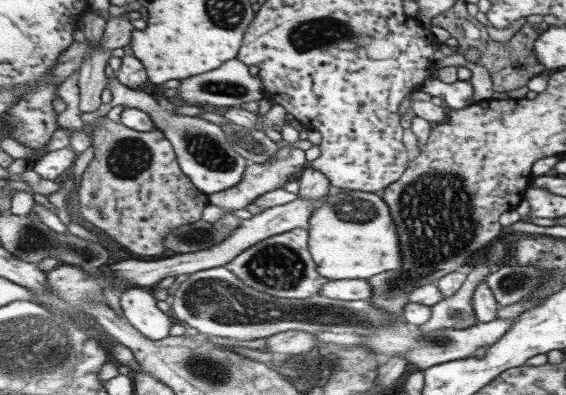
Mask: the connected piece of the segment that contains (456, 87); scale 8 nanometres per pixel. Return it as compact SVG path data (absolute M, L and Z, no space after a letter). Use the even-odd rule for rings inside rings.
M437 77L428 79L422 83L420 90L429 93L433 97L440 97L444 106L449 106L453 110L464 109L474 104L473 85L469 81L456 80L454 83L444 83Z

